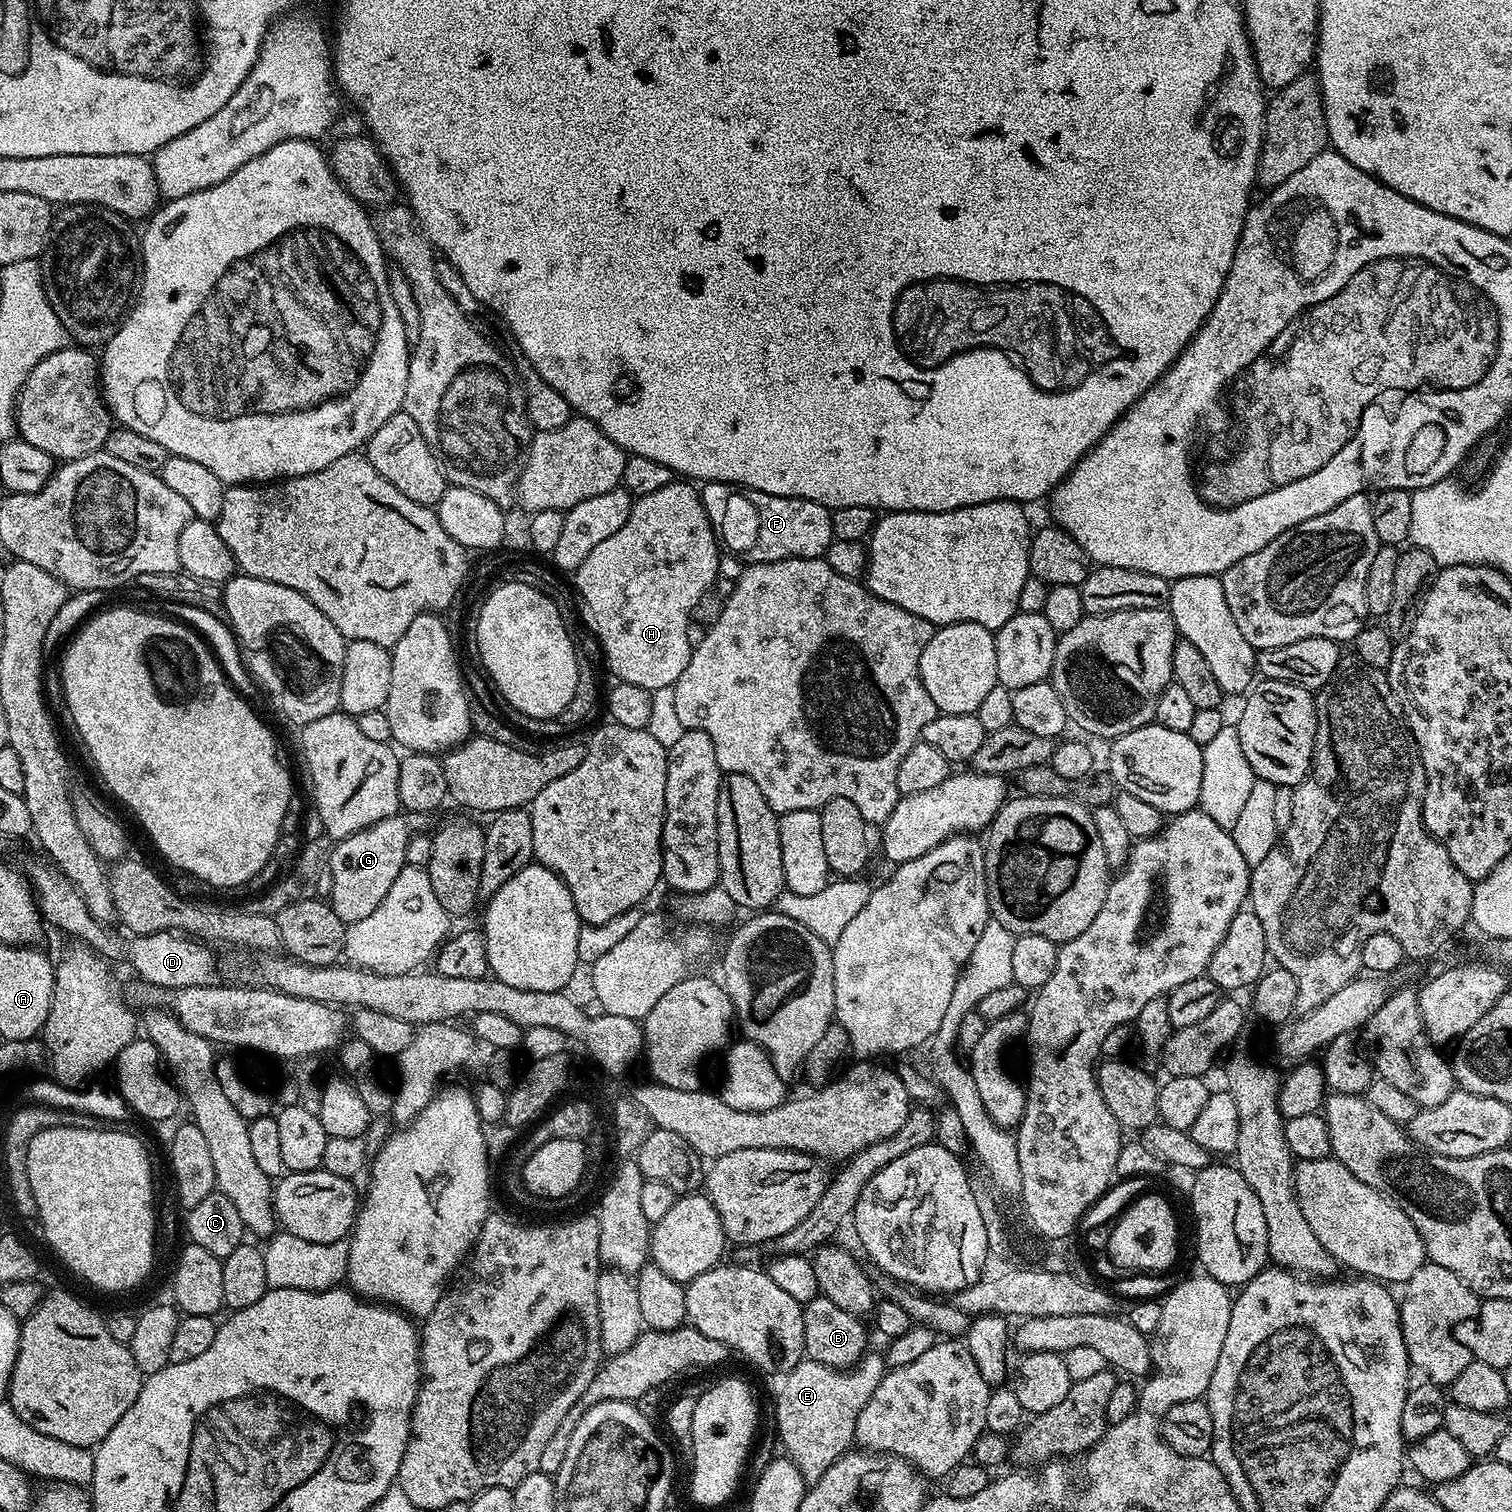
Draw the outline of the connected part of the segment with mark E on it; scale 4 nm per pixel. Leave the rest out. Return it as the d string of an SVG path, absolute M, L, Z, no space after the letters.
M869 1350L864 1357L852 1368L839 1369L831 1368L820 1364L816 1360L807 1358L794 1365L793 1368L783 1377L780 1384L780 1393L776 1396L776 1428L780 1431L780 1440L784 1443L787 1459L792 1460L798 1466L805 1485L811 1486L838 1462L838 1458L844 1455L853 1447L856 1439L856 1423L858 1414L862 1414L862 1406L878 1390L878 1382L882 1382L886 1371L885 1357Z

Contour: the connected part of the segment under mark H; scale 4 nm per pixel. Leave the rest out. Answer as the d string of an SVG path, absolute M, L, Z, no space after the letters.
M673 479L671 484L662 486L662 490L654 490L654 494L637 496L633 499L630 518L618 529L611 538L606 538L591 552L578 566L574 574L576 580L576 592L584 599L584 608L588 613L584 616L584 624L596 635L600 648L604 651L604 660L608 663L610 671L616 675L615 679L622 684L642 686L649 692L657 692L659 688L670 688L676 683L676 679L686 670L686 662L690 662L694 647L693 637L688 637L688 623L692 620L692 611L700 604L700 599L712 588L716 575L720 572L721 545L718 543L716 531L712 528L710 518L704 509L704 503L700 497L700 488L695 483L685 482L683 479Z

